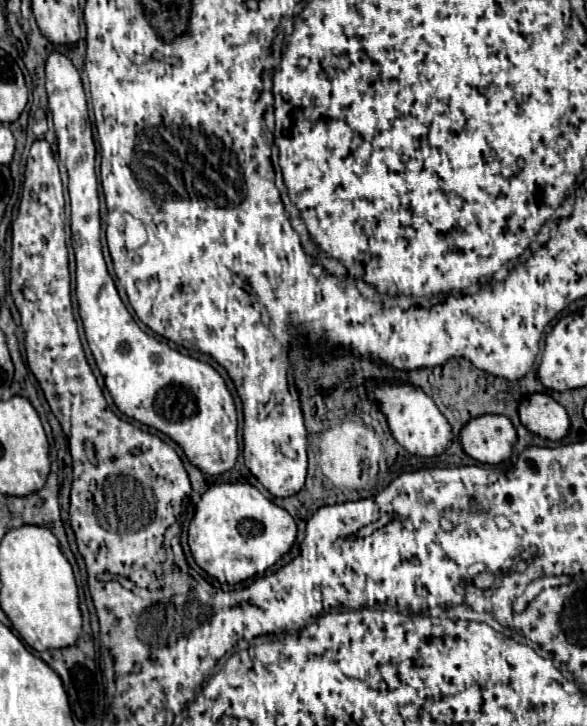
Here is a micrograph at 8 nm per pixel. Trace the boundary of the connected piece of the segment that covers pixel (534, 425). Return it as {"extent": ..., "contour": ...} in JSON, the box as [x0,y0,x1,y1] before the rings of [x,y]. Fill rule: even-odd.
{"extent":[518,393,570,441],"contour":[[[548,393],[528,395],[518,405],[518,415],[528,431],[552,441],[562,439],[570,427],[566,409],[558,401],[554,401]]]}

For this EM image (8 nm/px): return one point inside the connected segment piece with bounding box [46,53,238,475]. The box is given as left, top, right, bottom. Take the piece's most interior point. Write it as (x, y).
(186, 399)

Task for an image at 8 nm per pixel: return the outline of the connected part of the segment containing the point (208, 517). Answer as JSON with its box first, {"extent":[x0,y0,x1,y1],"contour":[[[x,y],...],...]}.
{"extent":[188,483,296,585],"contour":[[[222,483],[210,487],[188,527],[188,545],[198,567],[224,585],[242,583],[256,573],[262,575],[294,543],[296,523],[288,511],[266,499],[248,483]]]}

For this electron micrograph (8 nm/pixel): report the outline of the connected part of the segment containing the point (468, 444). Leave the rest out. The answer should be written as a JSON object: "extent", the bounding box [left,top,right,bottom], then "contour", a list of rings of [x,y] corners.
{"extent":[460,415,516,463],"contour":[[[480,415],[462,427],[460,443],[472,459],[480,463],[500,463],[510,457],[516,431],[504,415]]]}

